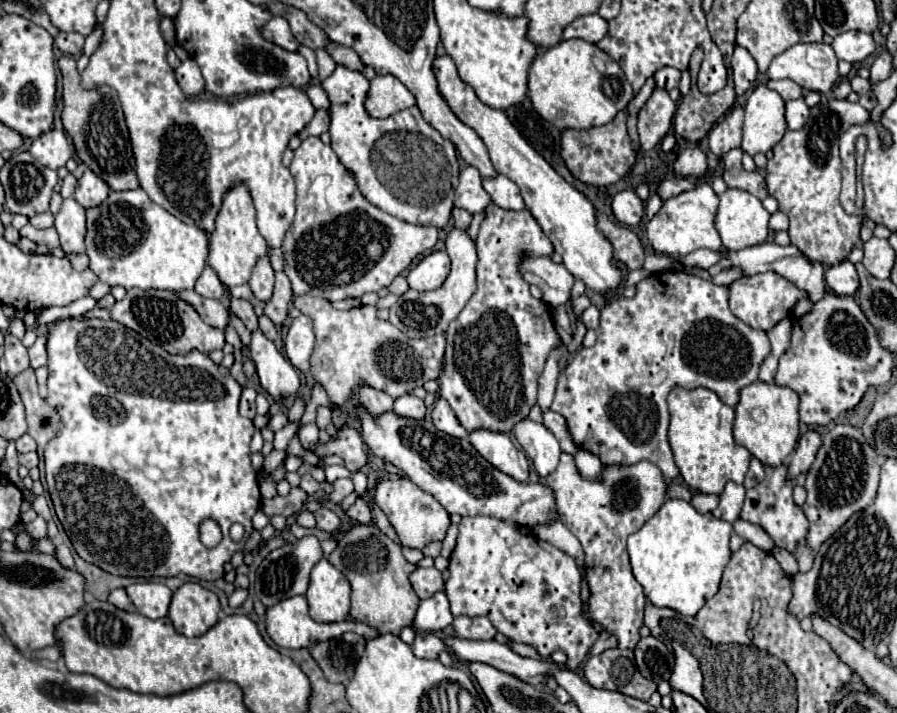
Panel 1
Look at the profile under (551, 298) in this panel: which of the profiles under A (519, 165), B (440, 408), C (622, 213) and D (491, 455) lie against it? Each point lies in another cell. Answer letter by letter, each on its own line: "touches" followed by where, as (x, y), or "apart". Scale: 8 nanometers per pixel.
A: touches (569, 271)
B: apart
C: apart
D: apart

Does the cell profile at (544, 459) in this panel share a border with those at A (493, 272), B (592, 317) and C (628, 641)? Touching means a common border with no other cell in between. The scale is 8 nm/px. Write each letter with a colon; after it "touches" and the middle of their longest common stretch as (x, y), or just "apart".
A: touches (517, 423)
B: apart
C: touches (556, 468)

